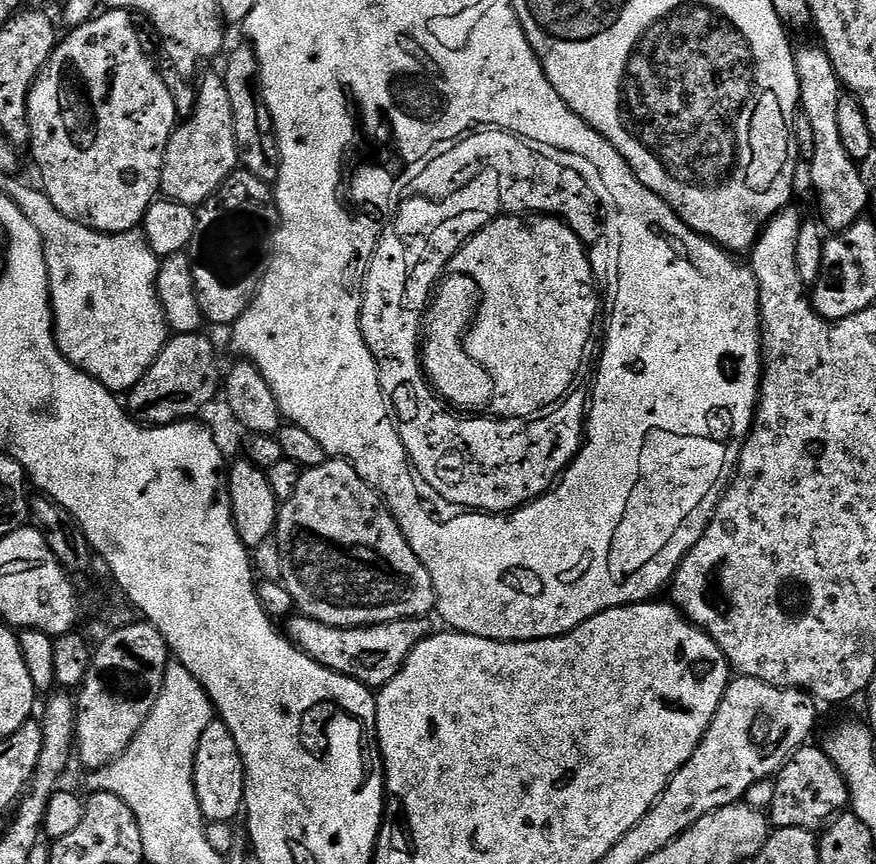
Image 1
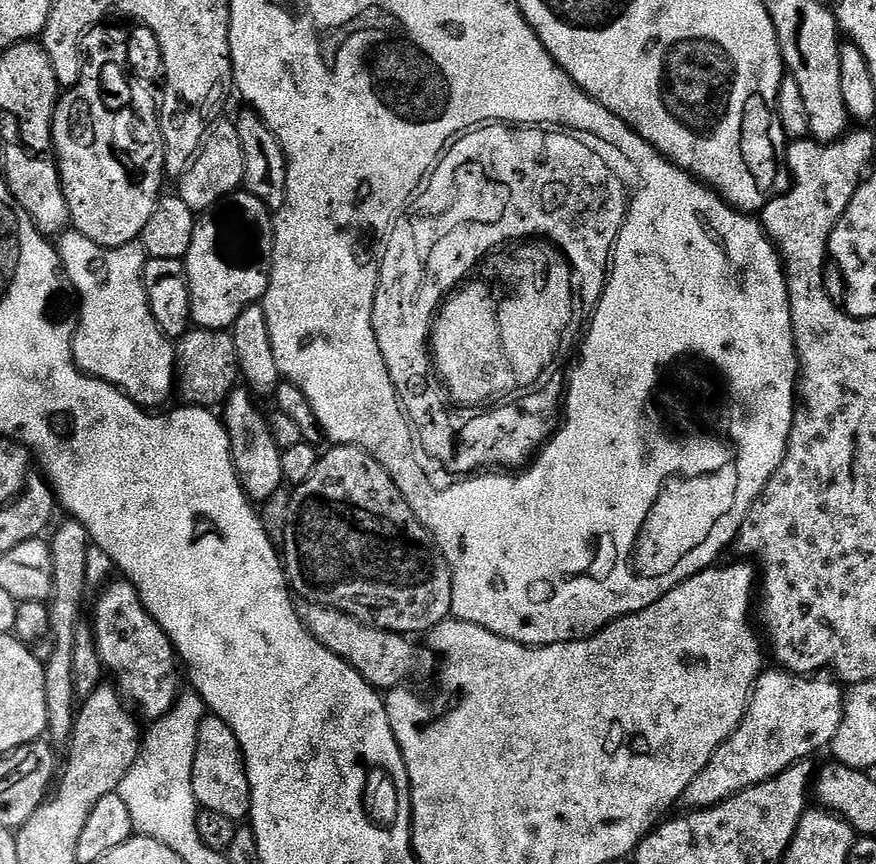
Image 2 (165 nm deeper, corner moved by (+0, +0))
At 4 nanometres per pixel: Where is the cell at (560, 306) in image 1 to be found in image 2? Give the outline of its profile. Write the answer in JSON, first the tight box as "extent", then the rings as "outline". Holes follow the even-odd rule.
{"extent":[496,242,574,380],"outline":[[[524,242],[512,250],[500,264],[501,270],[504,271],[504,280],[512,287],[512,293],[504,301],[499,301],[496,316],[501,320],[505,347],[508,347],[516,373],[519,373],[523,380],[530,380],[552,355],[564,321],[573,323],[574,269],[563,251],[555,244]]]}

